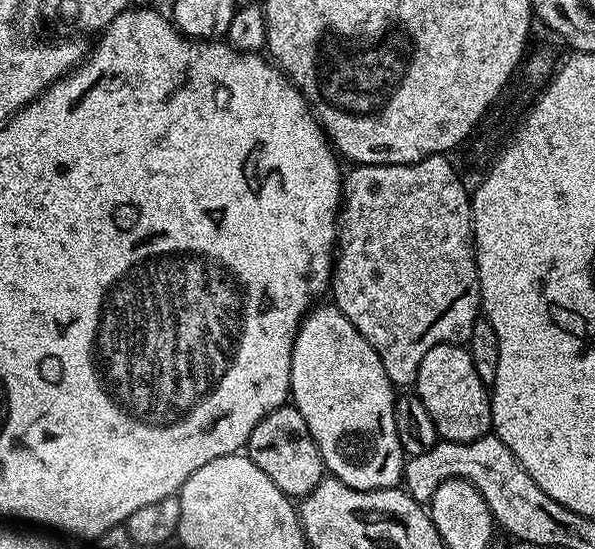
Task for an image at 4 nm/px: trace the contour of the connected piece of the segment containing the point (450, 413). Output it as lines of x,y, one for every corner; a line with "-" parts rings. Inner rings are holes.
462,345
432,347
432,351
420,359
416,392
424,407
428,407
428,415
432,415
441,440
468,443
491,432
488,387
480,375
476,375
469,348

